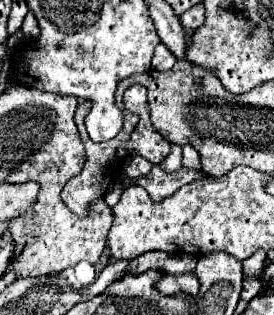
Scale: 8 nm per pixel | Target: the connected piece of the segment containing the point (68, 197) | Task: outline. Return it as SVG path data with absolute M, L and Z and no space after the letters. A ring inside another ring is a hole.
M85 100L85 102L81 102L81 104L77 106L77 114L75 114L75 124L77 124L81 142L83 142L85 152L87 152L85 168L81 170L79 176L68 181L61 192L63 202L75 215L81 216L81 218L89 216L89 206L93 204L93 200L105 198L105 192L109 190L109 186L119 180L119 176L121 176L121 162L127 158L125 144L129 142L129 136L131 136L131 132L133 132L135 126L137 126L137 116L127 112L127 116L133 116L133 118L127 120L127 116L125 116L123 128L121 128L121 132L119 132L113 140L109 140L109 142L93 142L93 140L89 138L87 130L85 130L85 116L89 114L89 108L91 108L91 106L93 106L93 104L89 104L89 100Z

